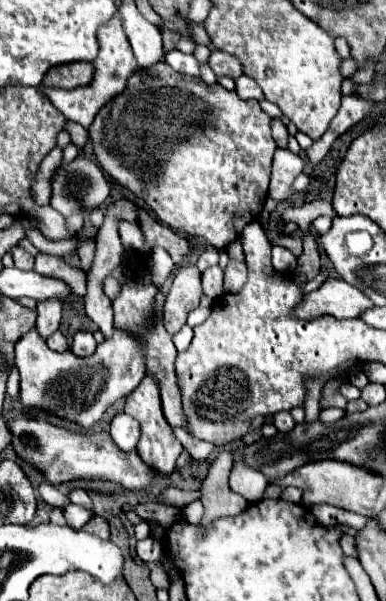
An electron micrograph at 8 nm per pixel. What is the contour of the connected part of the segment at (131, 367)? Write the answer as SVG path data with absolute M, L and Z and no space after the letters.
M32 327L16 343L16 367L20 371L20 399L22 399L22 403L26 407L38 407L38 409L54 413L58 417L76 421L76 423L80 423L84 427L90 427L90 425L94 425L96 421L102 419L104 411L114 401L126 397L128 393L132 393L140 385L140 381L146 375L144 359L146 359L144 343L136 335L130 335L124 329L114 329L112 337L106 339L104 343L100 343L94 355L90 355L90 357L78 357L72 351L56 353L56 351L48 349L48 345L42 339L42 335L38 335L36 327Z

